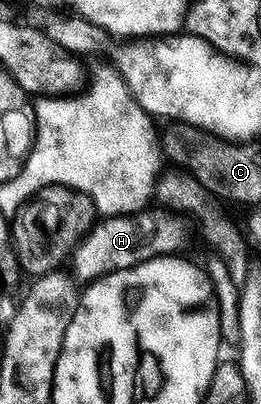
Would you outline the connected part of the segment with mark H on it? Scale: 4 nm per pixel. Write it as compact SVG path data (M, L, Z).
M149 207L126 217L104 217L97 220L70 254L71 276L77 282L91 283L114 271L122 271L126 267L148 261L151 257L177 254L180 251L178 249L188 241L188 229L183 219L183 216L175 212Z

